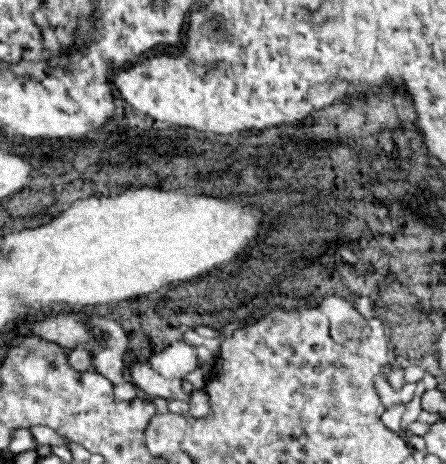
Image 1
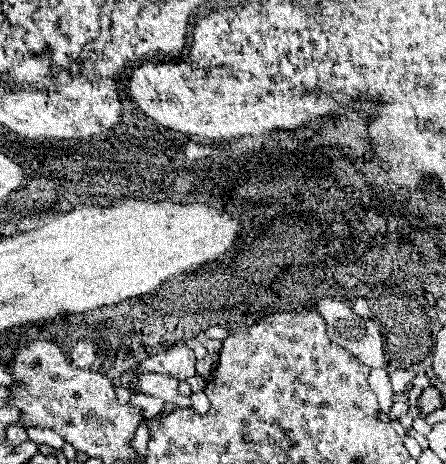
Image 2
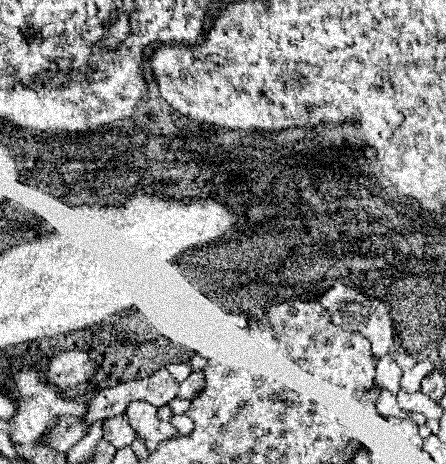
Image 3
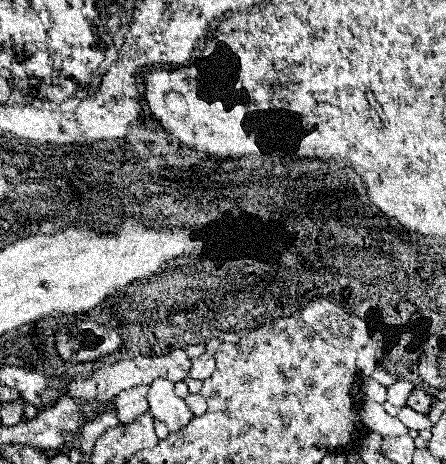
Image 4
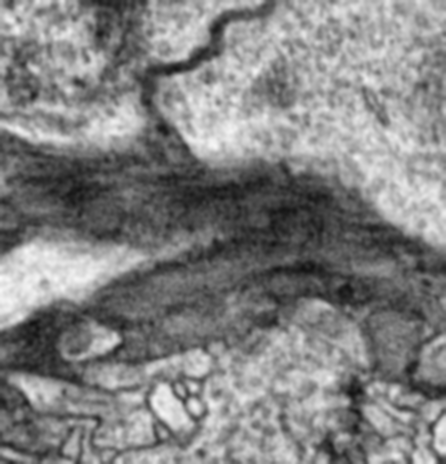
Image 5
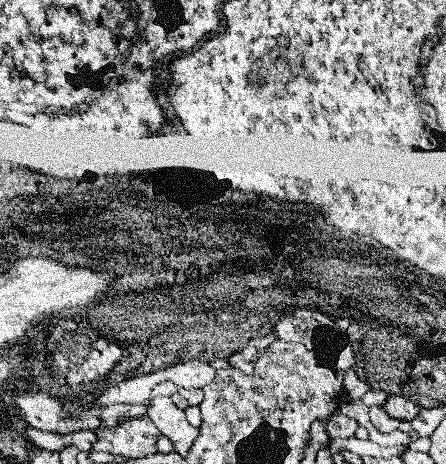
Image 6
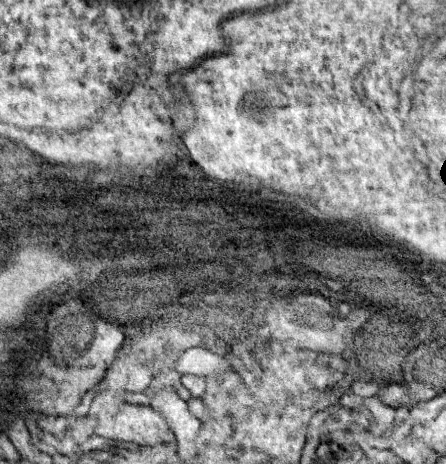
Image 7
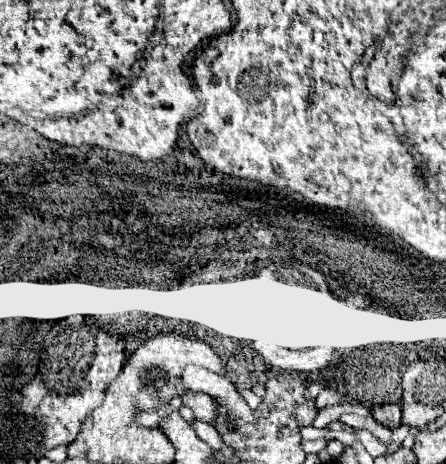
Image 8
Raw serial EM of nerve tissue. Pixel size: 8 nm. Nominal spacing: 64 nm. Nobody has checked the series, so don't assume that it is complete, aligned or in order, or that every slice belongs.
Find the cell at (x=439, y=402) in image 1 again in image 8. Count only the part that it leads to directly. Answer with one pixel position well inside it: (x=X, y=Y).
(x=387, y=416)

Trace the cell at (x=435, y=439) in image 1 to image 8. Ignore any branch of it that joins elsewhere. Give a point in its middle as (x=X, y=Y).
(x=435, y=450)

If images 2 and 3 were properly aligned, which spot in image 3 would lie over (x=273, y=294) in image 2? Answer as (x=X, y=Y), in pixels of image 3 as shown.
(x=282, y=281)

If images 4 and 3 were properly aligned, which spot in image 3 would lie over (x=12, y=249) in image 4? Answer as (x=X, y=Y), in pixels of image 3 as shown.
(x=4, y=260)

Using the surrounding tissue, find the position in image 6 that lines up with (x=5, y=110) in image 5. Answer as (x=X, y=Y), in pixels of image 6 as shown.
(x=6, y=97)

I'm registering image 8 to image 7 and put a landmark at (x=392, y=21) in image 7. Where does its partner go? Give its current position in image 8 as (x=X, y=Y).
(x=392, y=17)

